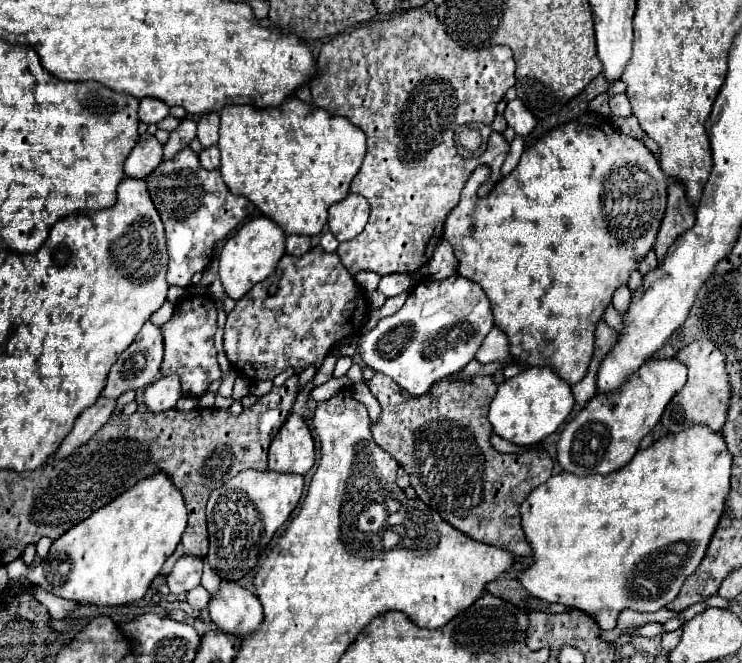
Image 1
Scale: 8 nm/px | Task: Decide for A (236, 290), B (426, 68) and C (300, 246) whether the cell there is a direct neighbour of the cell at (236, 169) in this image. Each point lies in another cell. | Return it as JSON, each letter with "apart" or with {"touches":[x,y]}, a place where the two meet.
{"A":{"touches":[273,222]},"B":{"touches":[357,128]},"C":{"touches":[299,234]}}

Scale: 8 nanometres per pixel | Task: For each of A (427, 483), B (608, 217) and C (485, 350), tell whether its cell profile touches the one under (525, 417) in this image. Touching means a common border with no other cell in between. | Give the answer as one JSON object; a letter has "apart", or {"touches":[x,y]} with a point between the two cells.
{"A":{"touches":[488,410]},"B":{"touches":[553,370]},"C":"apart"}

